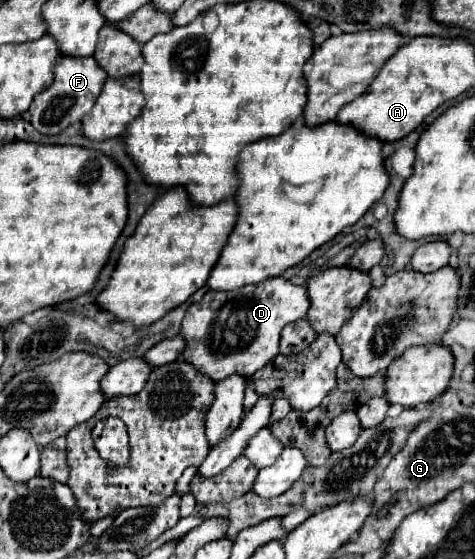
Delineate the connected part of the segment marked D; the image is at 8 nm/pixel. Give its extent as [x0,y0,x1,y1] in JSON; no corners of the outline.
[181,277,309,381]

